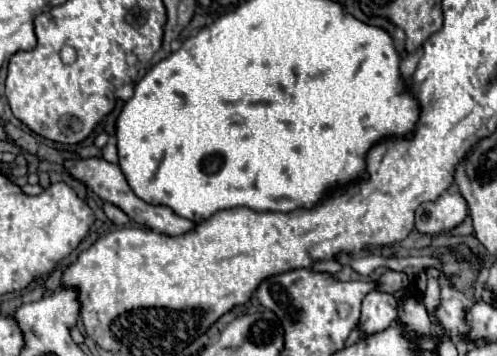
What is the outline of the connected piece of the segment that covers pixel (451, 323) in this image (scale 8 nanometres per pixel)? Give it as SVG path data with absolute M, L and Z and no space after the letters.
M456 299L442 301L442 305L440 305L438 311L436 311L436 315L438 315L438 319L440 319L440 323L442 323L442 327L446 329L446 335L448 335L450 339L454 339L454 337L460 335L458 327L462 325L462 313L464 313L464 307L462 307L462 303L456 301Z

